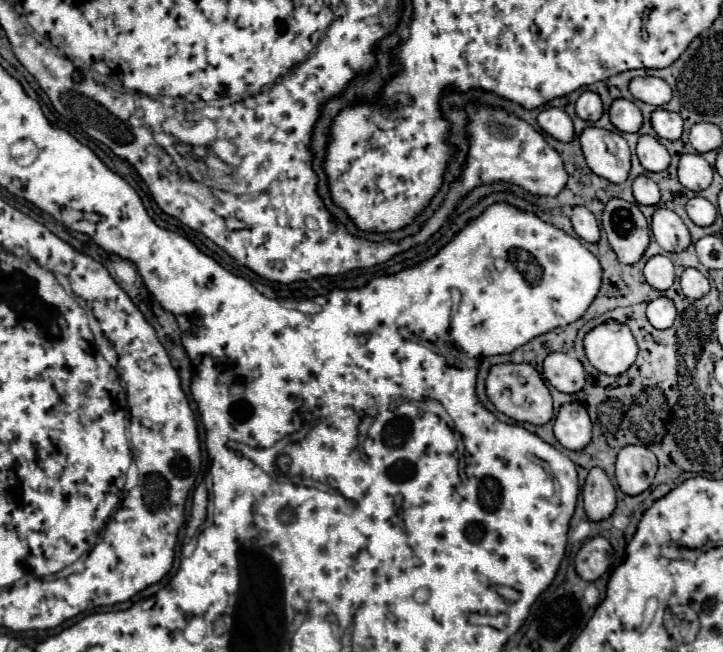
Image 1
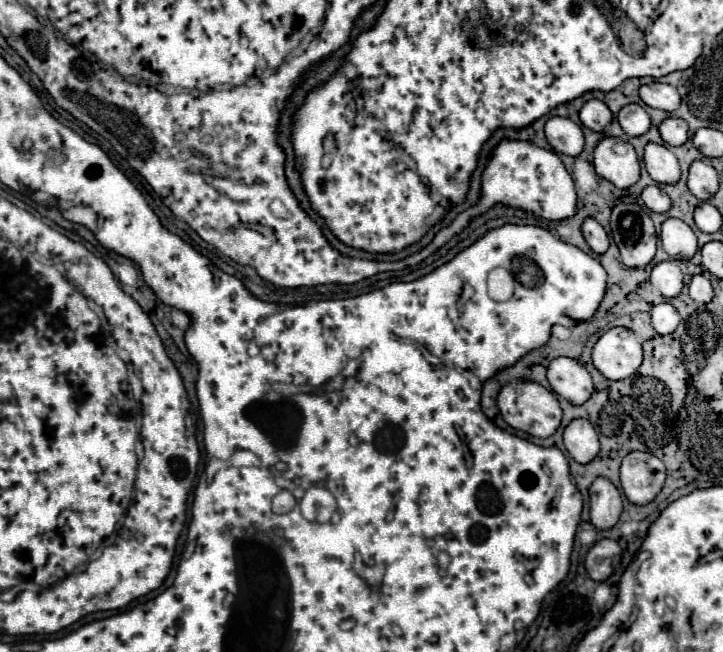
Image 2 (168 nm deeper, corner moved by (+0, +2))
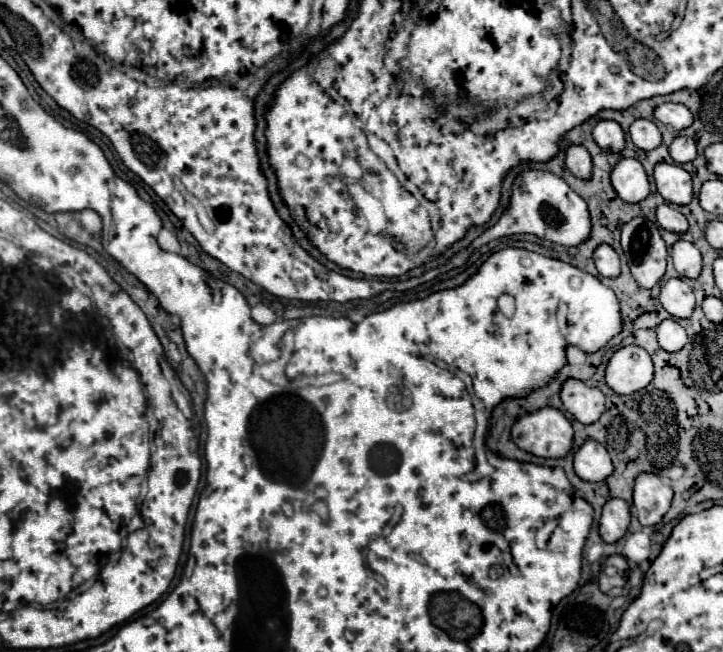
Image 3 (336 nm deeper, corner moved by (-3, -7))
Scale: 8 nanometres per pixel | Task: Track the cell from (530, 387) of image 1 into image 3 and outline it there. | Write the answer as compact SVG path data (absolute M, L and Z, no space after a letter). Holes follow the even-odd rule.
M555 407L521 413L511 429L515 443L537 457L565 457L573 443L569 419Z

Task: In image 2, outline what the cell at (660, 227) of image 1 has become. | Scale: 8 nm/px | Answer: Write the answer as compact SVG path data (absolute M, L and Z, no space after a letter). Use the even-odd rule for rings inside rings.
M668 218L662 224L660 240L662 240L664 250L674 260L690 260L698 250L698 240L696 240L694 230L678 218Z

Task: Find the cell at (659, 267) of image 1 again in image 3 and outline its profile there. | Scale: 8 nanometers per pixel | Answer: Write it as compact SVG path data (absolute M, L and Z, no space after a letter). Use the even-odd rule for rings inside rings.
M679 277L669 279L661 285L659 301L661 301L663 309L667 313L671 313L673 317L689 317L695 307L695 295L693 295L691 287Z

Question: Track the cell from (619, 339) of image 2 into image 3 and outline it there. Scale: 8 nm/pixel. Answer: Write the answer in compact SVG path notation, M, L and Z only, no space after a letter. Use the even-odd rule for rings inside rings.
M637 345L621 347L613 353L605 369L607 385L619 395L631 395L653 379L653 363L645 349Z

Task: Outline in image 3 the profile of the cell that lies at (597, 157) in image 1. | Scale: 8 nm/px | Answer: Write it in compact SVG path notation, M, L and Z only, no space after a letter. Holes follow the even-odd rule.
M623 157L611 171L611 185L625 203L639 203L649 195L649 181L643 165L633 157Z

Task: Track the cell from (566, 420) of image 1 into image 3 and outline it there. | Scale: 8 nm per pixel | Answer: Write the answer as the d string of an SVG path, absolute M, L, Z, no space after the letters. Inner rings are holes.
M587 439L579 447L579 451L573 457L573 467L583 481L603 481L613 471L607 449L593 439Z

